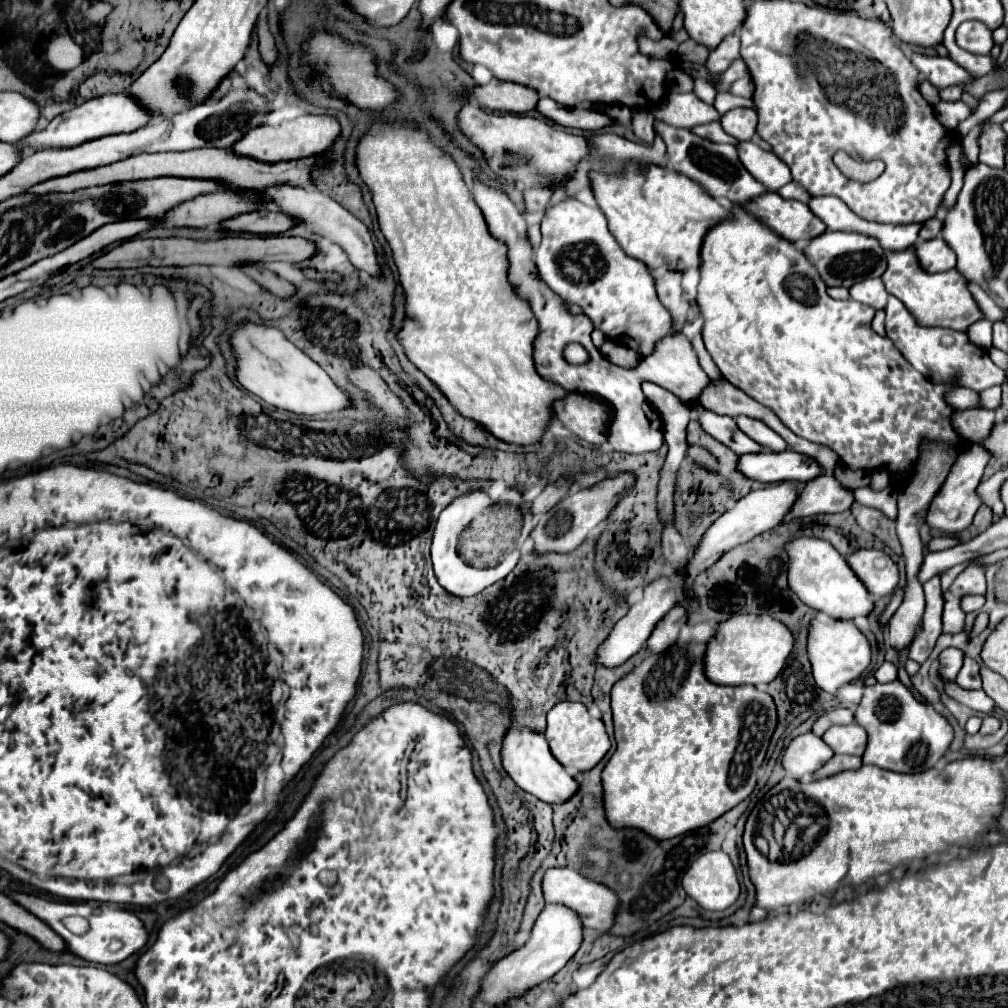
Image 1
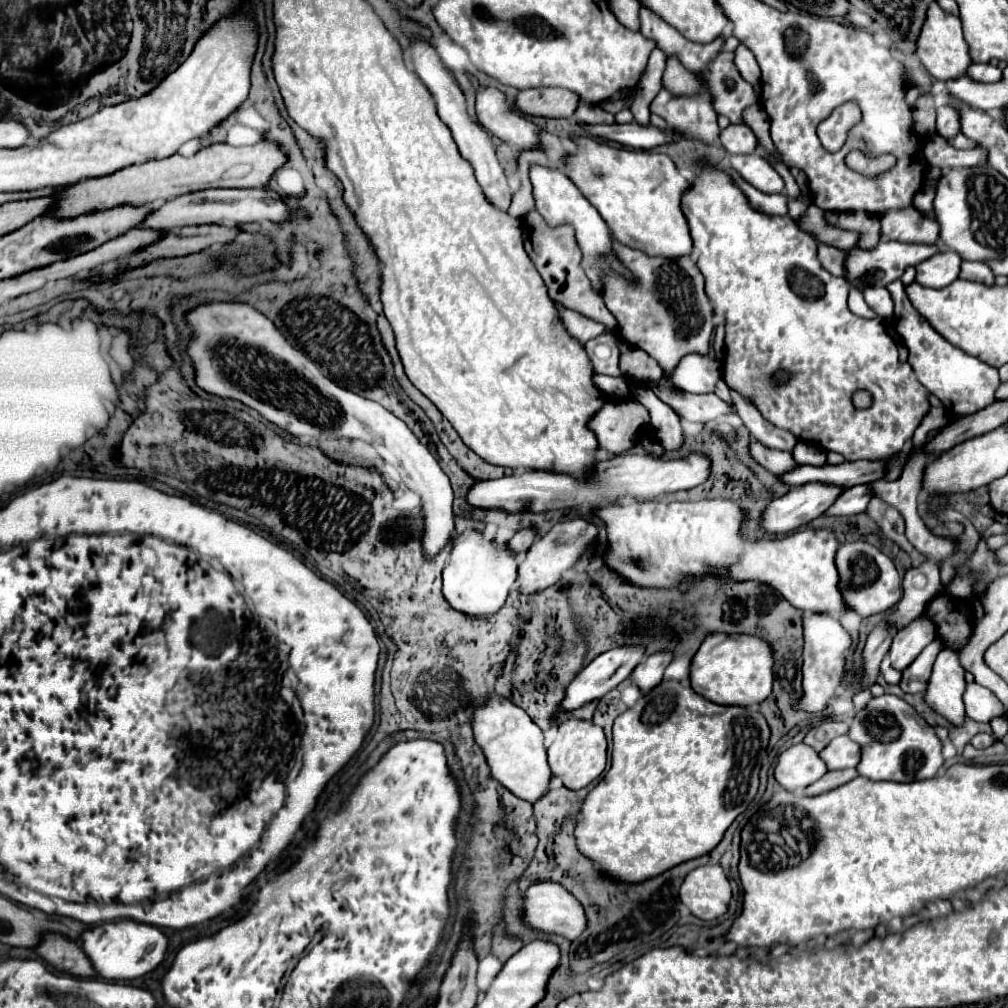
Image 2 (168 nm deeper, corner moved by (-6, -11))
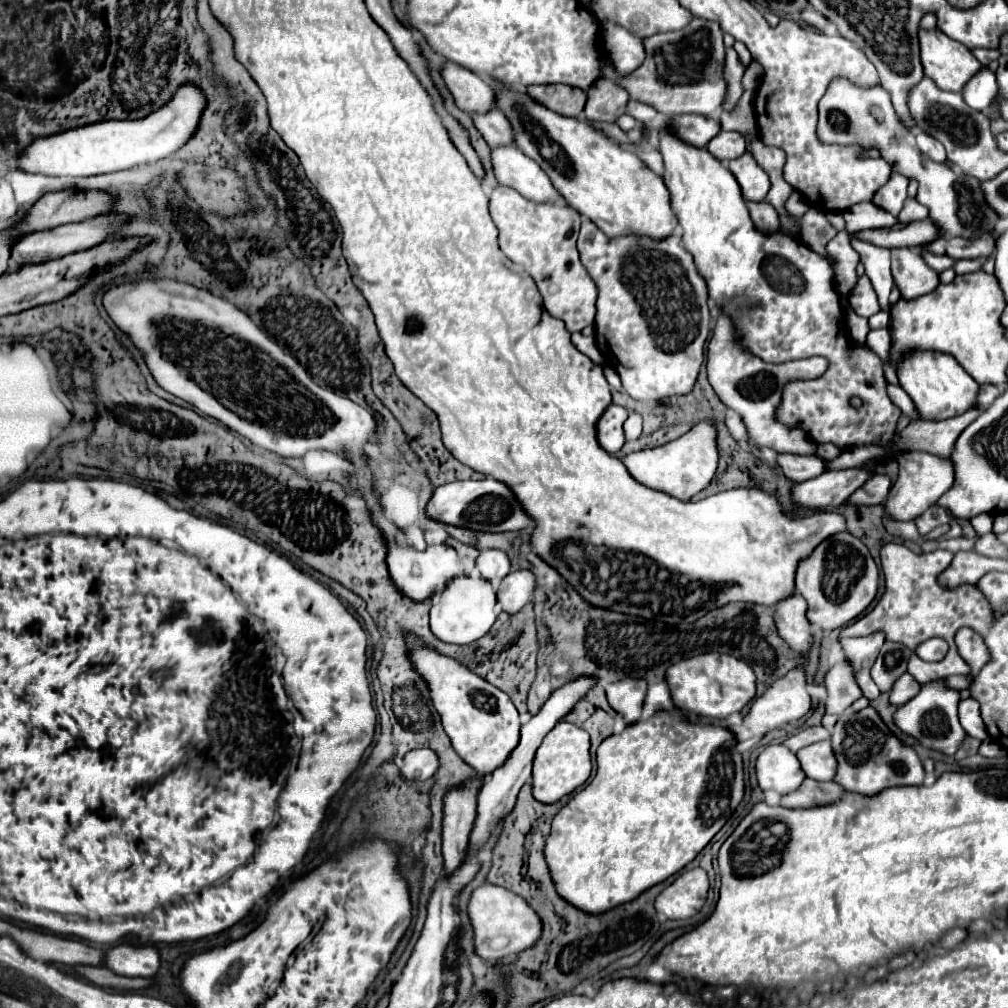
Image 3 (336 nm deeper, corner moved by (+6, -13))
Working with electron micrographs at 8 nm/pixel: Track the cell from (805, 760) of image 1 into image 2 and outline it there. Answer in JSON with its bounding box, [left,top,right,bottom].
[775,743,827,791]

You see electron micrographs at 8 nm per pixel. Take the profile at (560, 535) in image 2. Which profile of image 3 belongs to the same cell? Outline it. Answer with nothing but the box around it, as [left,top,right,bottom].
[497,569,535,613]

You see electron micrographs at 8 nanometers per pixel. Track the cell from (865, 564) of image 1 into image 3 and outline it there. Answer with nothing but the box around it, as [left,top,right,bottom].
[795,531,879,631]

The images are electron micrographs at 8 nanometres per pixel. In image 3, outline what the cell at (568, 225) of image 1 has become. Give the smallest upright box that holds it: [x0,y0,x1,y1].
[491,147,563,203]

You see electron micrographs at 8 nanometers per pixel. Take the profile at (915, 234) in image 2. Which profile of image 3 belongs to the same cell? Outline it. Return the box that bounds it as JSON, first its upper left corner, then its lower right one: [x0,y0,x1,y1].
[843,203,899,231]

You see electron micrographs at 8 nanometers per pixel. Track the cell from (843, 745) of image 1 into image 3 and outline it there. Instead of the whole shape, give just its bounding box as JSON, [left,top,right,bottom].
[797,741,837,781]

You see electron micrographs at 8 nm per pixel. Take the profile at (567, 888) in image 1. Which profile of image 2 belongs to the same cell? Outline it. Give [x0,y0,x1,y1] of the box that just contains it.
[521,881,587,941]

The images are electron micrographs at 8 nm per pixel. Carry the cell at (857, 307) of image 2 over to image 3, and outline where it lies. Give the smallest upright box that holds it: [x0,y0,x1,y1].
[845,307,869,343]

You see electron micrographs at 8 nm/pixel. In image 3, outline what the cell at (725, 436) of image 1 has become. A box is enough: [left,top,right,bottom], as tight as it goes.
[777,455,825,483]

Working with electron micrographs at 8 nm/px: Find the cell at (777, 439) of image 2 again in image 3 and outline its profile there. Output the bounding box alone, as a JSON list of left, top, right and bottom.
[707,315,827,455]

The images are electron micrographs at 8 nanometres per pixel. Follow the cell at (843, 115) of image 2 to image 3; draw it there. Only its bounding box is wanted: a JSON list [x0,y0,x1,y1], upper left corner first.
[817,81,997,241]

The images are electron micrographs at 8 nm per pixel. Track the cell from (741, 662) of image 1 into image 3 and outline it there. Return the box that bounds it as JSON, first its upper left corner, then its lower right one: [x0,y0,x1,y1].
[667,653,755,719]

